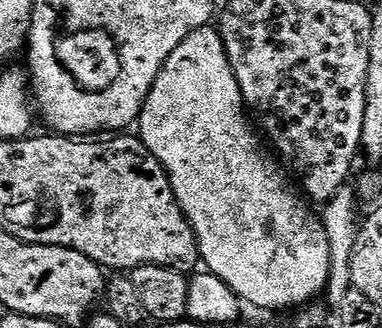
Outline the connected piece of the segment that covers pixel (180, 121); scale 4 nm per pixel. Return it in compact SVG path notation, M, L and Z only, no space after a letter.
M209 26L184 37L176 53L168 57L144 101L136 131L142 144L170 175L176 201L198 238L198 253L205 270L228 284L243 304L267 307L270 311L302 307L317 295L319 298L330 280L328 233L319 212L313 211L315 208L303 198L291 176L278 168L279 160L268 150L259 132L250 128L249 118L222 36Z

